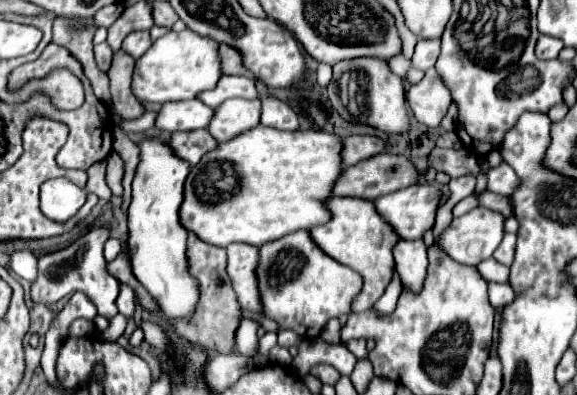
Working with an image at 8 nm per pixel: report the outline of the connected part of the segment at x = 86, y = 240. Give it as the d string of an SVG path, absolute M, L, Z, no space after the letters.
M93 228L67 248L61 248L57 252L41 254L37 264L37 278L31 282L31 296L33 302L39 304L55 304L67 294L83 292L91 298L91 302L97 306L99 316L113 318L117 314L117 296L119 296L119 280L115 280L105 270L105 258L103 258L103 246L109 240L109 228Z

